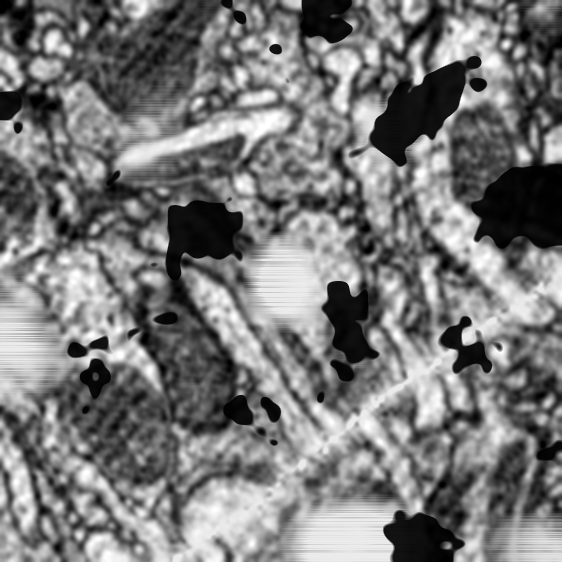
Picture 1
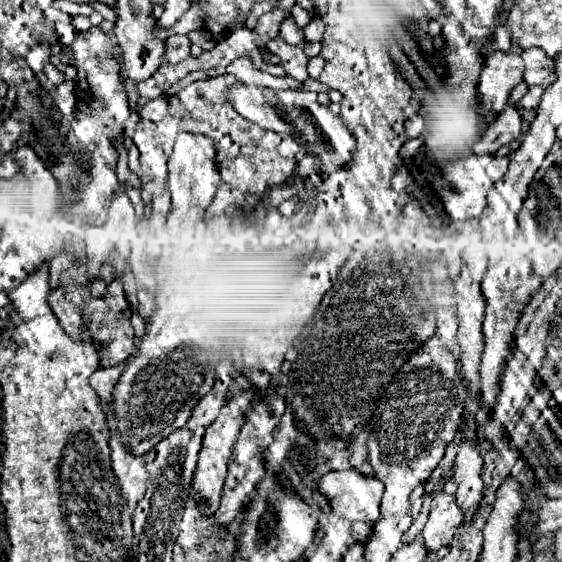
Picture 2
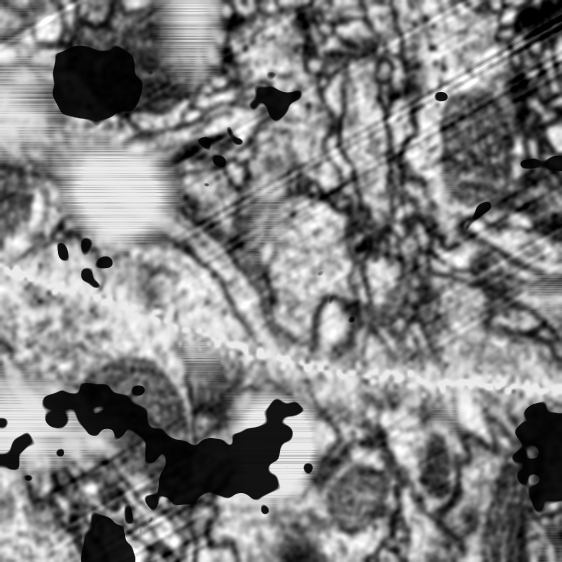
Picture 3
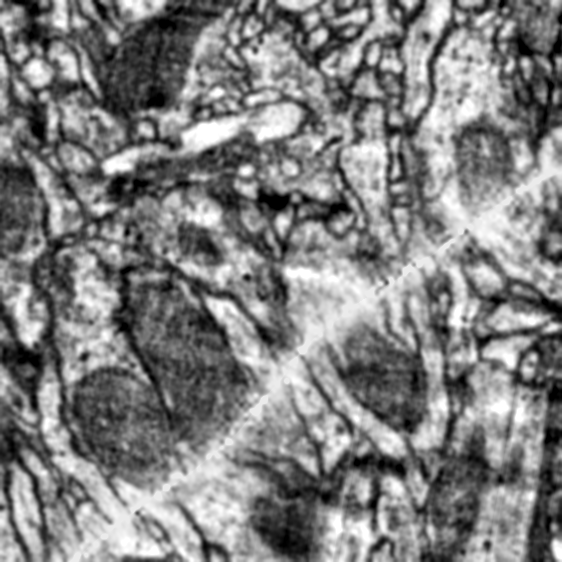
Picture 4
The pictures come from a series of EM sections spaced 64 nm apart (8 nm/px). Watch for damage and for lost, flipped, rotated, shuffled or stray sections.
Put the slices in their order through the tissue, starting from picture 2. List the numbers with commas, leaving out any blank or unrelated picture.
2, 4, 1, 3

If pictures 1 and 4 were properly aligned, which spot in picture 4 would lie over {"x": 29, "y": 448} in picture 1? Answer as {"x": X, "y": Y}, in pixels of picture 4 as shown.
{"x": 27, "y": 450}

